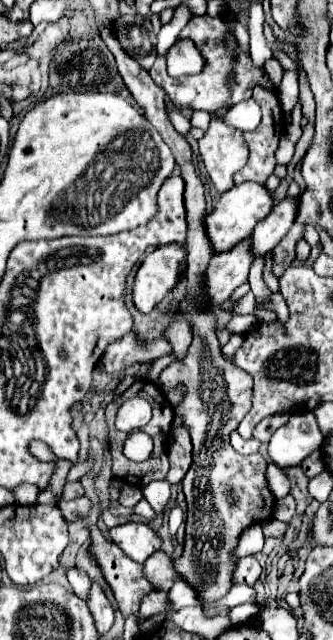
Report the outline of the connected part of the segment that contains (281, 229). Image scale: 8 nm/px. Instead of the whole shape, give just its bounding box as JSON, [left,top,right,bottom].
[251,199,297,255]

